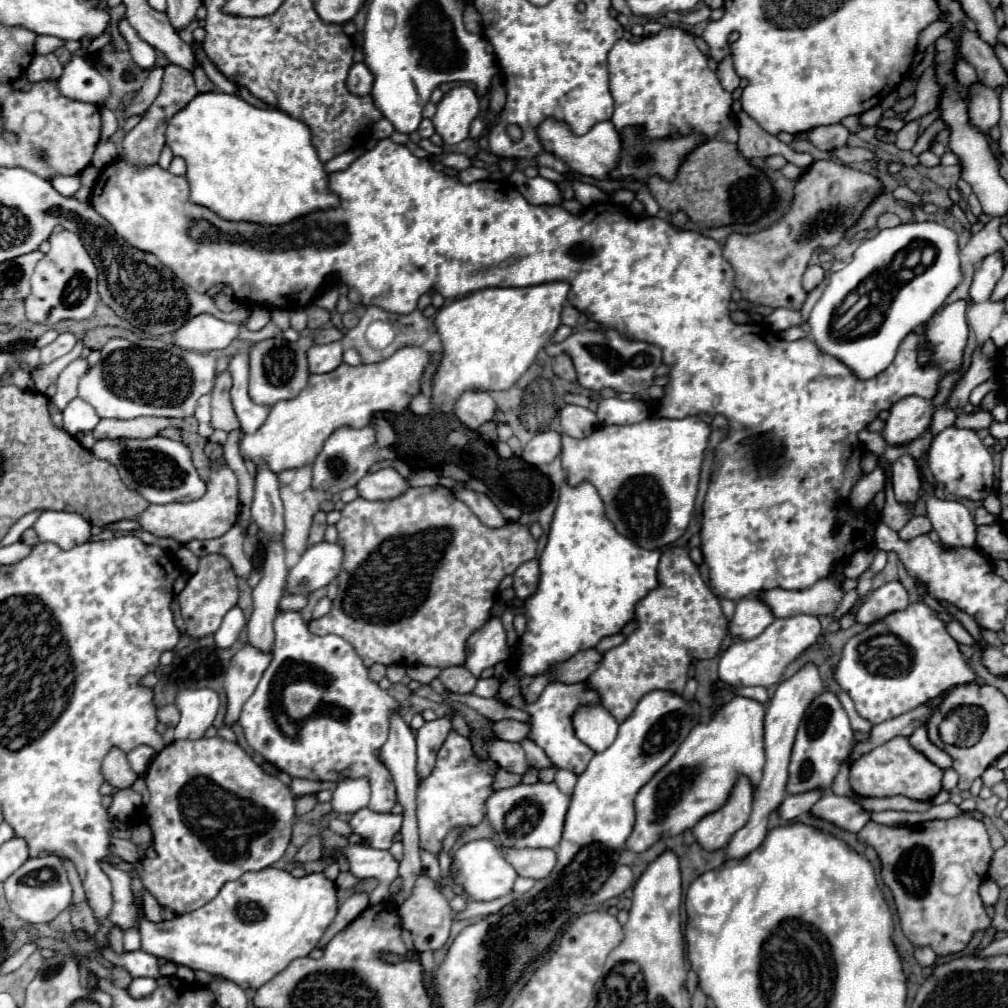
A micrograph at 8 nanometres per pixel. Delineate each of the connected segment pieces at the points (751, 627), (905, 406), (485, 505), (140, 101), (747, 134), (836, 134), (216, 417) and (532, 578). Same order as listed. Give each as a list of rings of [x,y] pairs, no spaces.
[[[749,595],[737,601],[735,617],[729,623],[729,631],[735,637],[753,639],[761,635],[771,625],[771,621],[775,621],[771,609],[757,595]]]
[[[905,397],[889,409],[885,427],[881,431],[887,445],[901,447],[917,439],[931,423],[931,401],[921,397]]]
[[[459,487],[453,491],[463,503],[467,503],[467,507],[483,521],[483,525],[497,529],[499,525],[505,525],[507,519],[501,515],[501,511],[495,507],[495,503],[485,495],[485,493],[475,493],[471,489]]]
[[[153,67],[145,85],[141,87],[141,91],[135,95],[133,103],[127,107],[127,117],[131,115],[139,115],[143,111],[149,109],[149,105],[155,101],[155,97],[159,95],[161,91],[161,79],[163,79],[163,67]]]
[[[745,111],[737,113],[737,129],[741,131],[739,137],[739,151],[743,157],[769,157],[769,155],[783,155],[789,163],[807,169],[813,163],[809,153],[797,153],[789,145],[781,143],[775,135],[767,133],[755,119],[751,119]]]
[[[841,123],[839,125],[821,125],[821,127],[815,127],[809,131],[809,141],[821,151],[831,151],[835,147],[847,145],[847,137],[849,137],[849,131]]]
[[[223,371],[217,377],[213,397],[211,397],[211,427],[213,429],[231,431],[231,429],[239,427],[239,421],[237,421],[233,405],[231,405],[229,389],[231,389],[231,375],[227,371]]]
[[[537,559],[523,563],[513,573],[513,589],[521,601],[525,601],[527,597],[531,597],[535,593],[537,583],[539,583],[539,561]]]

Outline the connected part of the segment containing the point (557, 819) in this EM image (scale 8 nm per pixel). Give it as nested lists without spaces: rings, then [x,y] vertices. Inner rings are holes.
[[[537,781],[533,785],[519,783],[515,787],[497,789],[485,801],[485,811],[491,827],[497,831],[503,845],[513,847],[557,847],[563,831],[569,795],[561,793],[557,783]]]

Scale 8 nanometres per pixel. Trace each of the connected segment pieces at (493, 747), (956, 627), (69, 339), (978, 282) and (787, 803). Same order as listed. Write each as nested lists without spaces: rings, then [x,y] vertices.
[[[487,739],[485,743],[485,749],[489,751],[491,759],[497,761],[497,765],[505,771],[511,771],[511,773],[517,773],[517,775],[523,775],[529,767],[529,761],[525,757],[525,751],[519,743],[507,743],[507,741],[493,741],[493,739]]]
[[[949,621],[947,625],[947,633],[957,641],[957,643],[965,643],[965,645],[975,645],[975,639],[961,627],[961,623],[957,621]]]
[[[61,333],[53,343],[41,347],[41,363],[51,363],[59,357],[63,357],[65,353],[69,353],[77,343],[77,337],[73,333]]]
[[[993,253],[989,257],[983,259],[981,269],[975,273],[973,283],[969,287],[969,297],[971,303],[983,303],[991,297],[1001,273],[1003,273],[1003,261],[1001,261],[1001,253]]]
[[[807,791],[807,793],[801,793],[801,795],[787,795],[785,801],[779,805],[777,813],[781,819],[785,821],[791,821],[795,817],[799,817],[801,813],[807,813],[815,801],[821,797],[821,791]]]

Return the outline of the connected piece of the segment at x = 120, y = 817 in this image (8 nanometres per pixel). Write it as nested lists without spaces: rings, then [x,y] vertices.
[[[125,789],[125,791],[117,791],[113,795],[113,803],[109,807],[109,815],[115,819],[115,821],[127,821],[127,817],[131,817],[137,809],[141,807],[141,795],[131,791],[131,789]]]

